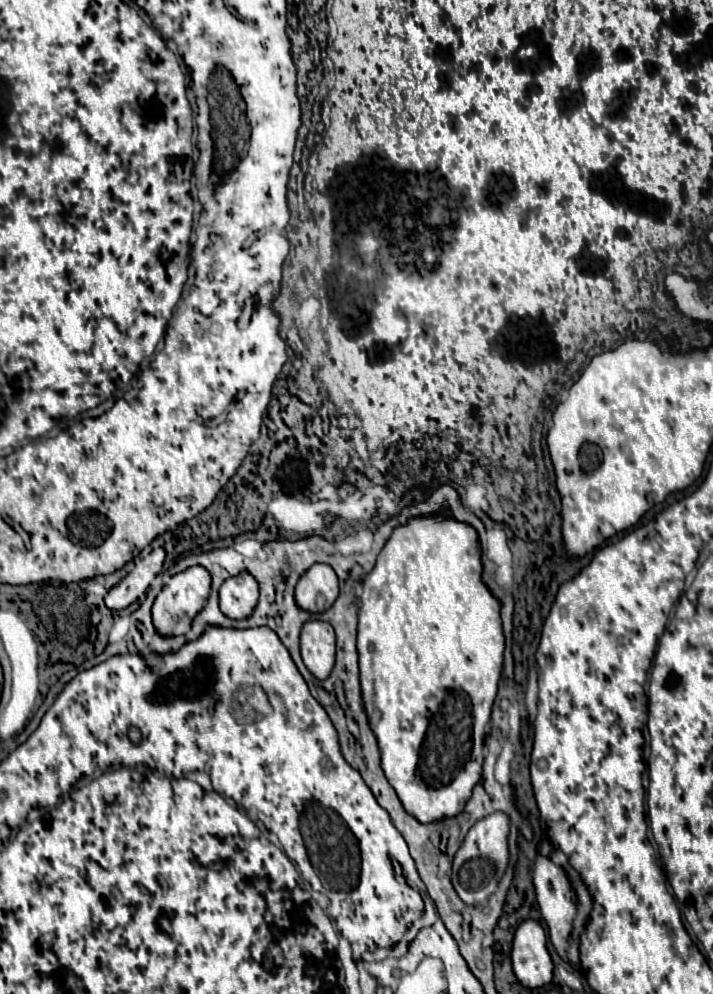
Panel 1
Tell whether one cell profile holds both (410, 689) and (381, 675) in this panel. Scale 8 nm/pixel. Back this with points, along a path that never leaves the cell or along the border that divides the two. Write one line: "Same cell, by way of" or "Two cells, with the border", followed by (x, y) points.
Same cell, by way of (399, 673)

